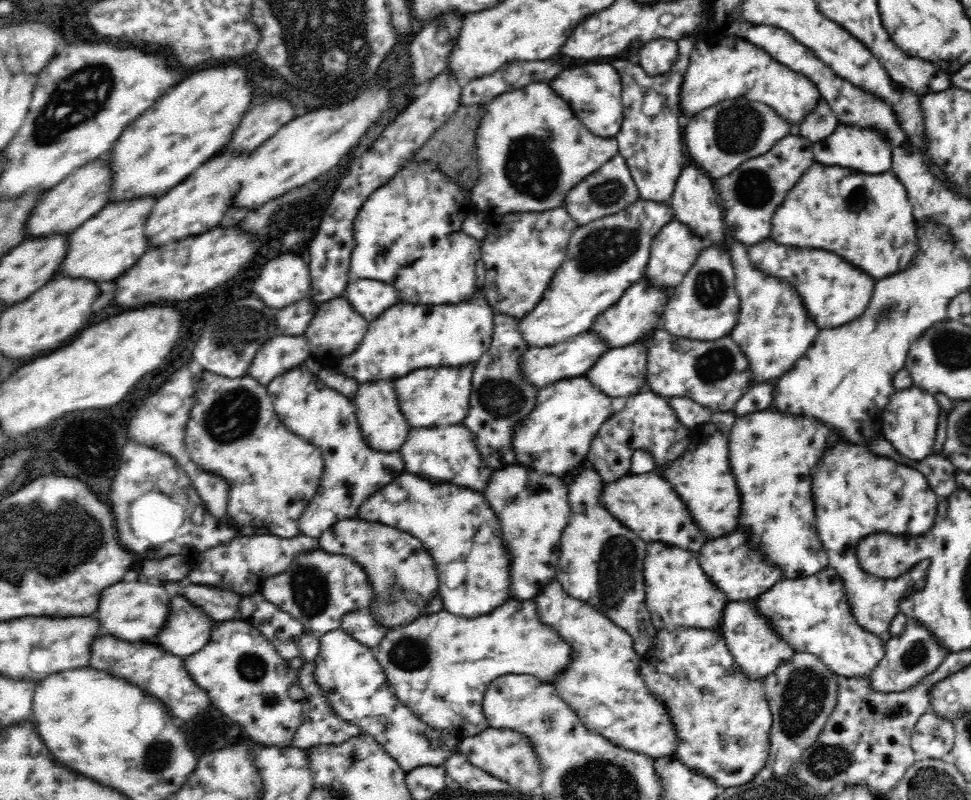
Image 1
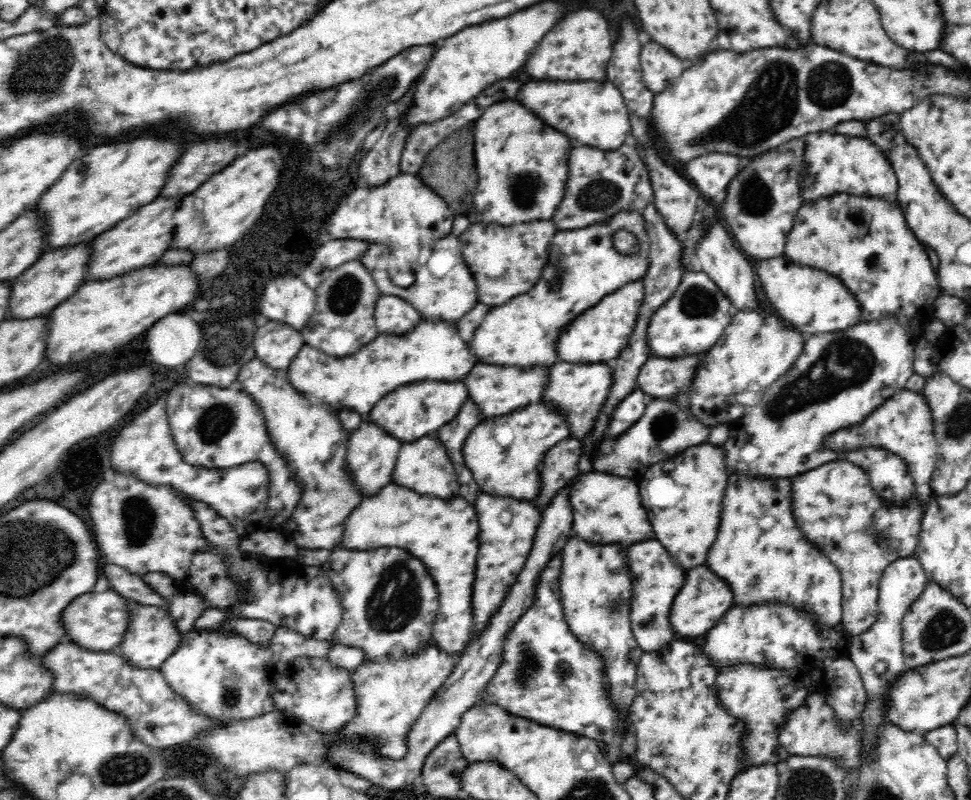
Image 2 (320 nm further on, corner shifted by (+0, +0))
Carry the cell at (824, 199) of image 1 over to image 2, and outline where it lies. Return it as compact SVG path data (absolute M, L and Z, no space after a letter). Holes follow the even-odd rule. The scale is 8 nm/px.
M838 191L813 201L804 201L787 234L784 254L798 264L830 271L842 278L846 285L852 286L853 294L864 306L864 318L861 319L864 321L879 319L886 312L913 316L932 306L942 292L934 256L908 226L899 203L876 195L858 196Z

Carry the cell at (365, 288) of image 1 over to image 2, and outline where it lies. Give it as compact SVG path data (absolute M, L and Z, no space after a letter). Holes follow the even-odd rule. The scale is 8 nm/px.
M381 293L373 307L373 320L379 334L403 333L420 322L421 315L404 298Z

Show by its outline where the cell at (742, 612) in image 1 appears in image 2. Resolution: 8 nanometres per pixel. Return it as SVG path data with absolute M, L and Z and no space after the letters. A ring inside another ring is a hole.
M734 663L733 665L724 665L718 667L718 674L716 678L716 688L718 688L718 695L720 695L720 703L734 715L738 715L742 721L748 725L748 738L744 740L744 751L746 751L746 763L751 767L752 765L759 765L763 762L782 762L788 758L789 754L786 749L780 745L778 730L784 726L788 714L792 710L796 710L808 696L816 692L817 681L814 680L814 667L810 664L796 665L794 668L770 668L767 665L760 665L760 663Z

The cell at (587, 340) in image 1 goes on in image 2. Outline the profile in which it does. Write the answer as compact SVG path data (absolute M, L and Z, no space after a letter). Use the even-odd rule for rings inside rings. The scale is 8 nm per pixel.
M479 362L463 381L467 386L469 397L478 403L478 407L484 411L484 417L488 418L512 412L528 403L540 401L544 394L544 388L550 382L550 372L552 372L552 365L540 365L540 363L534 366L520 367Z

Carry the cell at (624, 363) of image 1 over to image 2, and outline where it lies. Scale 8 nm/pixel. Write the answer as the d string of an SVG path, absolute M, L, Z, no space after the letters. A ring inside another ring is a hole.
M560 361L552 365L550 382L544 388L542 399L554 401L562 407L562 413L566 415L572 436L581 439L591 429L600 405L607 399L610 385L612 384L613 368L608 362L601 363L569 363Z

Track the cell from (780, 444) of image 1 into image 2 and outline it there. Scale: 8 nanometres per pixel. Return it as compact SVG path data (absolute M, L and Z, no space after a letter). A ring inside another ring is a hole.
M740 471L730 472L722 526L717 536L712 546L712 556L706 564L715 574L730 583L734 591L733 604L788 601L796 607L812 611L825 626L834 626L834 623L841 620L841 574L824 551L816 547L799 527L799 520L795 517L792 506L792 476L758 478Z

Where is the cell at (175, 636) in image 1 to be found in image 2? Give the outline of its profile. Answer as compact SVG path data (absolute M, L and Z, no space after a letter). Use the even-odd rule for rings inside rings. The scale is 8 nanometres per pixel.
M130 604L136 606L136 618L132 618L129 632L117 649L118 652L128 657L134 665L140 667L160 667L164 661L172 656L180 648L183 640L183 632L172 619L168 608L157 608L156 606L142 606L142 604Z

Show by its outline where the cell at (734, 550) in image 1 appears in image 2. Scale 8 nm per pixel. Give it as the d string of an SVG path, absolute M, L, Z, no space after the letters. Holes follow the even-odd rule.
M706 564L696 566L688 570L688 582L684 582L684 590L680 590L672 604L670 623L677 637L699 639L716 626L717 620L724 616L733 603L734 591L730 583L715 574Z

